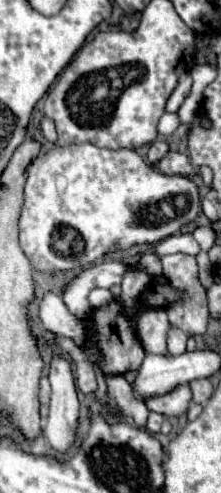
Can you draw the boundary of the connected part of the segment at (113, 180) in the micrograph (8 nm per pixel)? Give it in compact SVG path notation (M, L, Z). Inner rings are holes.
M93 143L53 147L41 153L27 171L25 203L19 219L21 249L39 271L67 271L93 263L115 249L129 249L139 243L157 243L201 211L201 185L193 177L163 175L153 171L135 149L101 149Z

